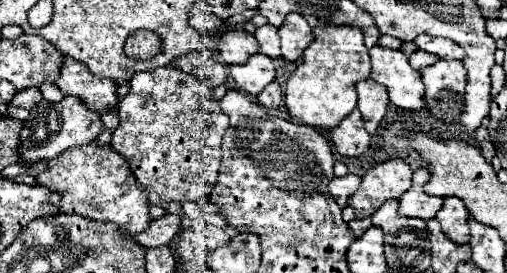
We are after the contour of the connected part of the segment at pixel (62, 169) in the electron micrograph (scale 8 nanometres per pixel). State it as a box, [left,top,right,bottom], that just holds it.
[35,140,151,236]

